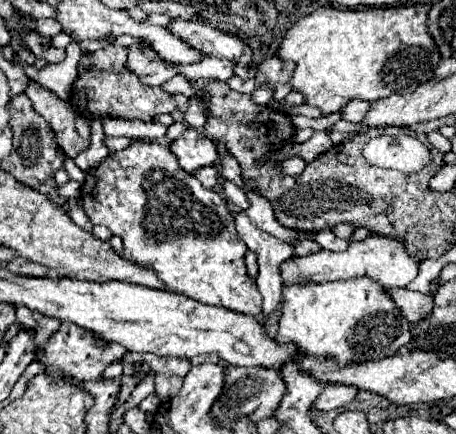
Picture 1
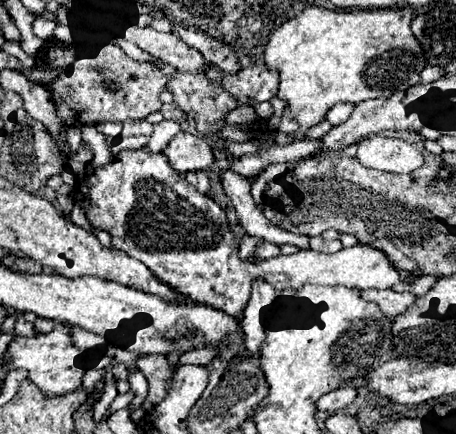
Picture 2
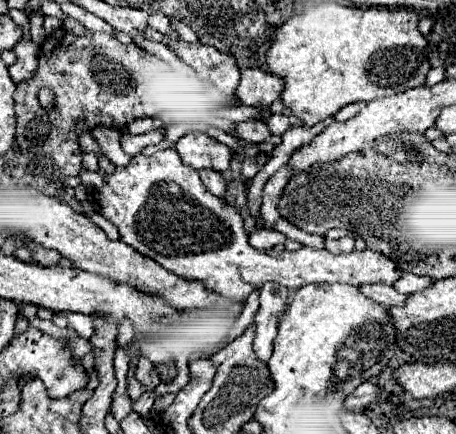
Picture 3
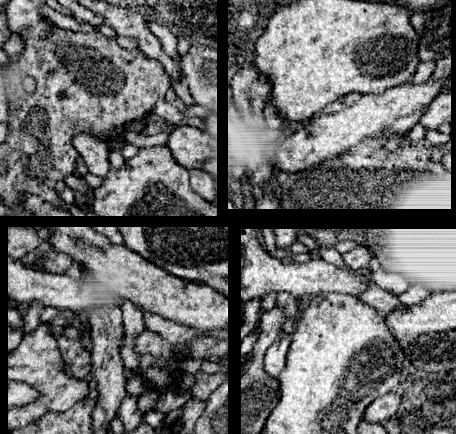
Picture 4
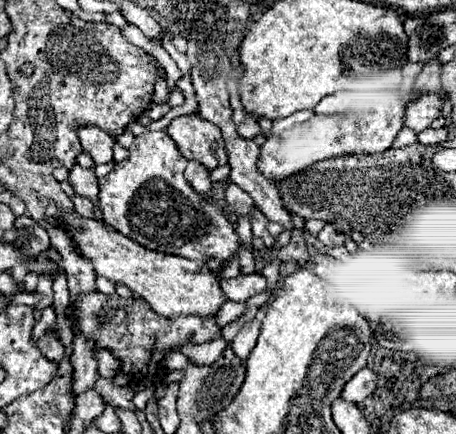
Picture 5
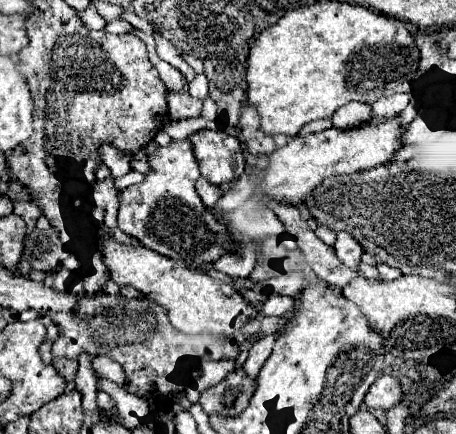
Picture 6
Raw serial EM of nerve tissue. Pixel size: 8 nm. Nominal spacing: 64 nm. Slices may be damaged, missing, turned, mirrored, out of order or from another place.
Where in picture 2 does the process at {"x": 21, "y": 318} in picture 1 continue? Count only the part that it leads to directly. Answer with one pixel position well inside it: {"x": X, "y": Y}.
{"x": 21, "y": 328}

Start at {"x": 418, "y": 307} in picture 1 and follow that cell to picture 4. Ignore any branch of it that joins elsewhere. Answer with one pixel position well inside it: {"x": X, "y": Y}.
{"x": 383, "y": 302}

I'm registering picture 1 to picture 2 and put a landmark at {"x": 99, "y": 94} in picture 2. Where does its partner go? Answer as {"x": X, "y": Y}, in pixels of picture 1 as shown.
{"x": 109, "y": 92}

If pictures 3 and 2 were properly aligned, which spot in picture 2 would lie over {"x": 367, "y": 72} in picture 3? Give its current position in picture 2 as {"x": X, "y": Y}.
{"x": 357, "y": 74}

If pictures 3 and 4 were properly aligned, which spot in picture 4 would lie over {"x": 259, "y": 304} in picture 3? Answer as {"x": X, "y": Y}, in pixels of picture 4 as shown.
{"x": 272, "y": 316}

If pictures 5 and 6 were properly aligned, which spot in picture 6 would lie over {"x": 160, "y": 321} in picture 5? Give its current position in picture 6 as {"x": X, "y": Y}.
{"x": 176, "y": 333}

